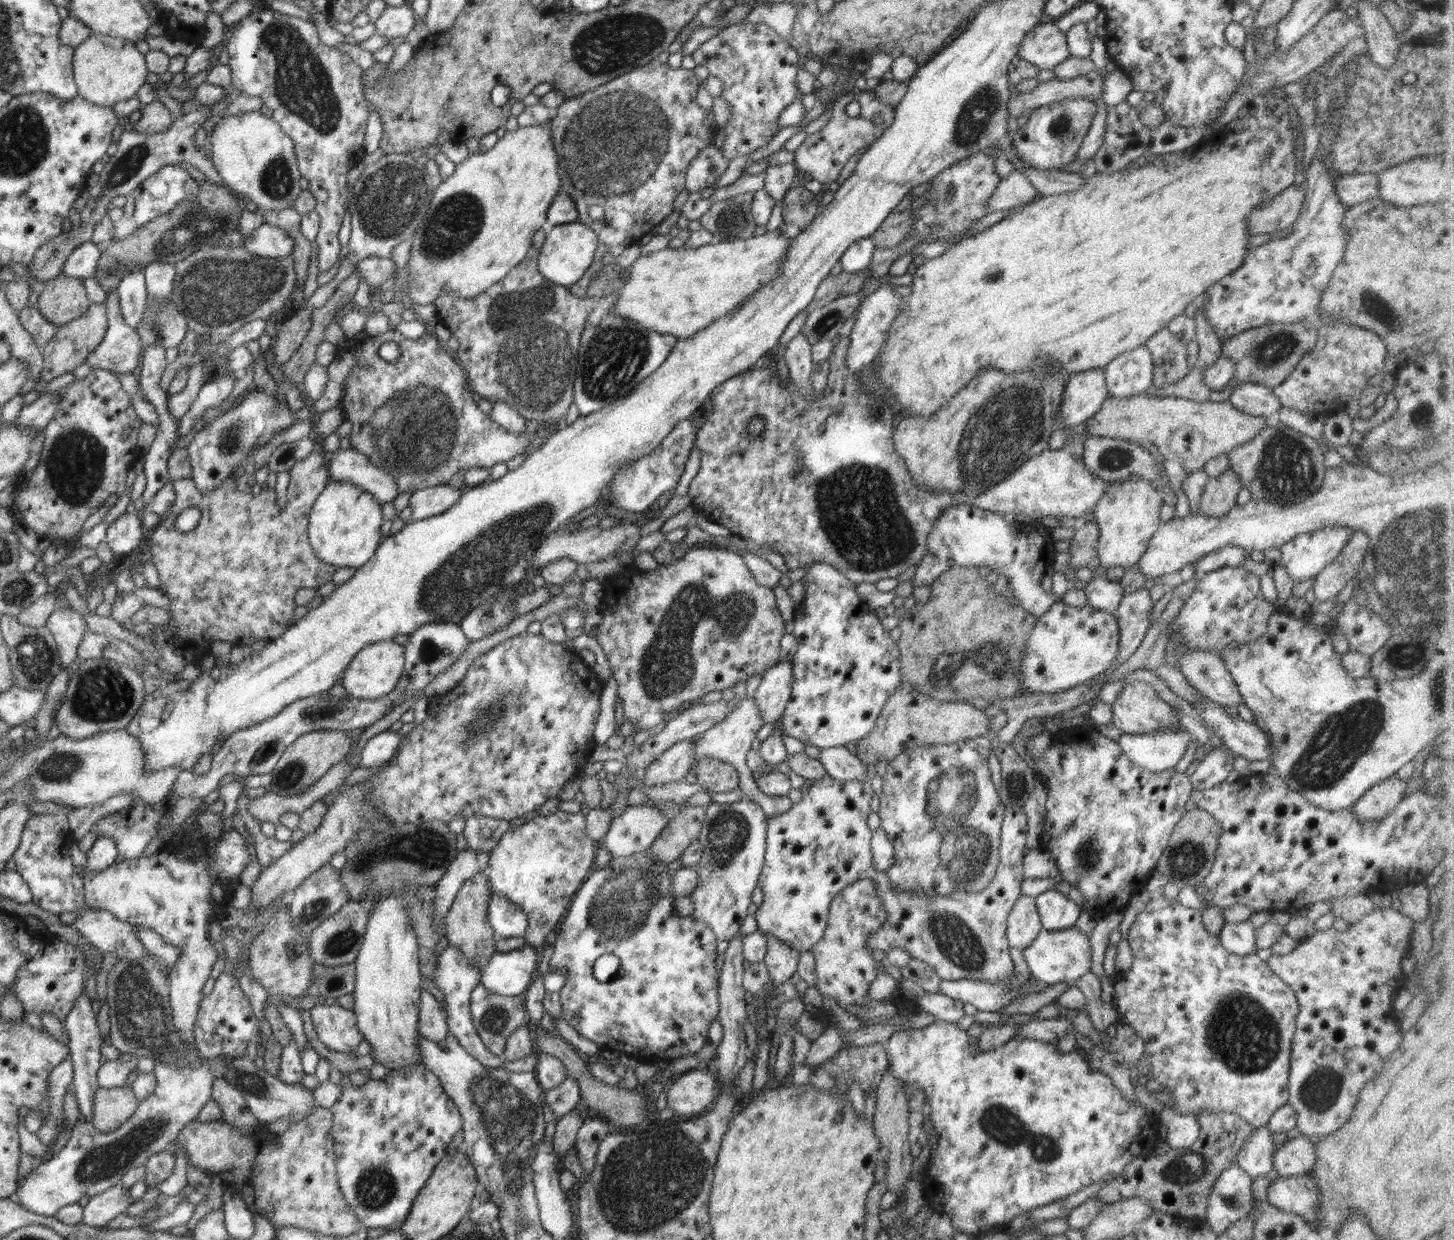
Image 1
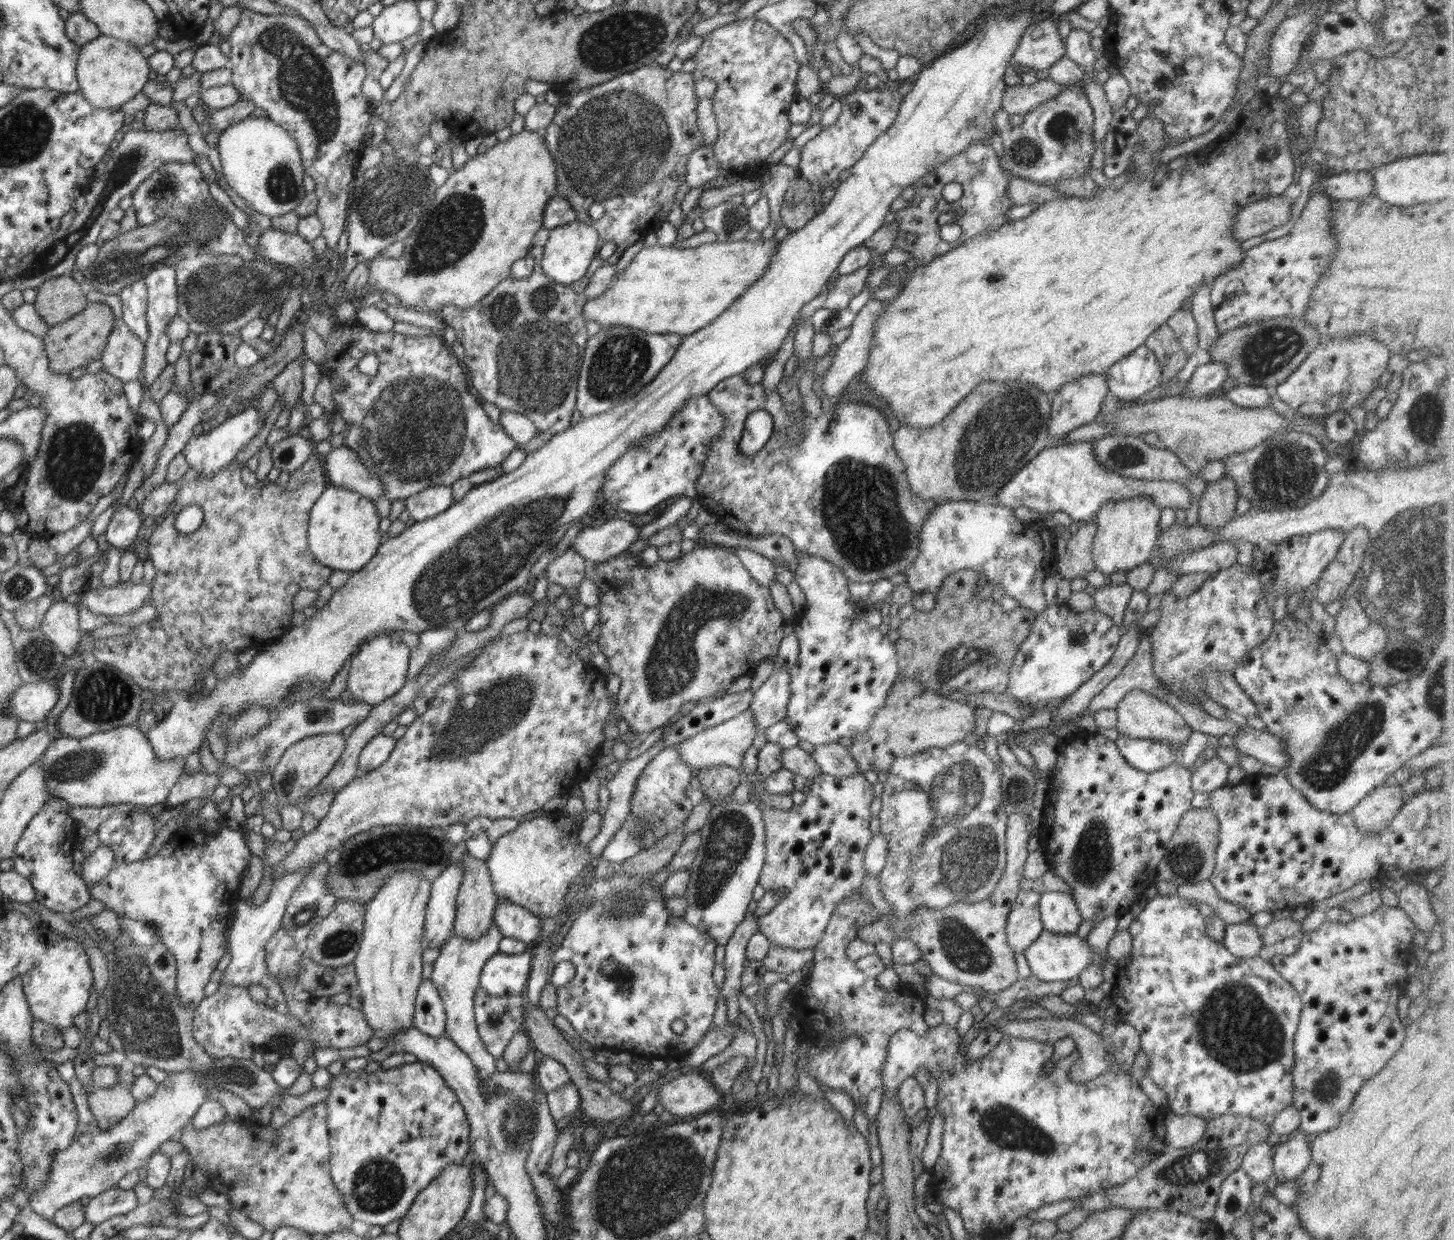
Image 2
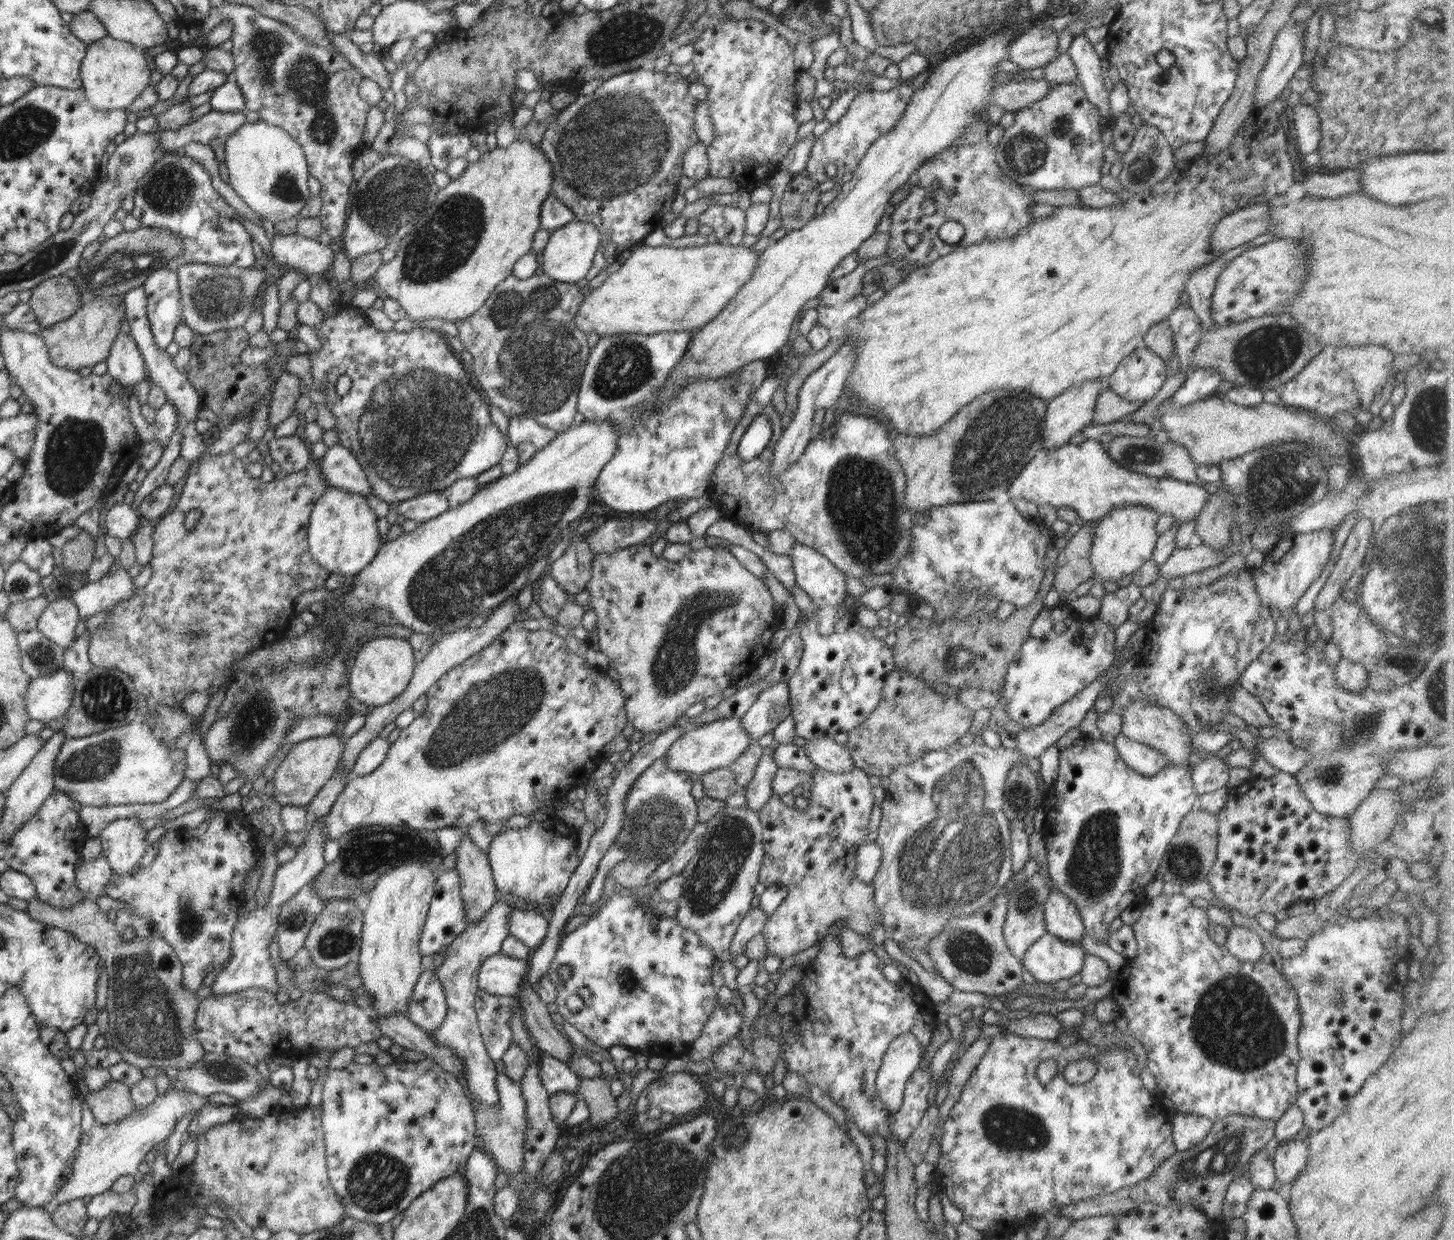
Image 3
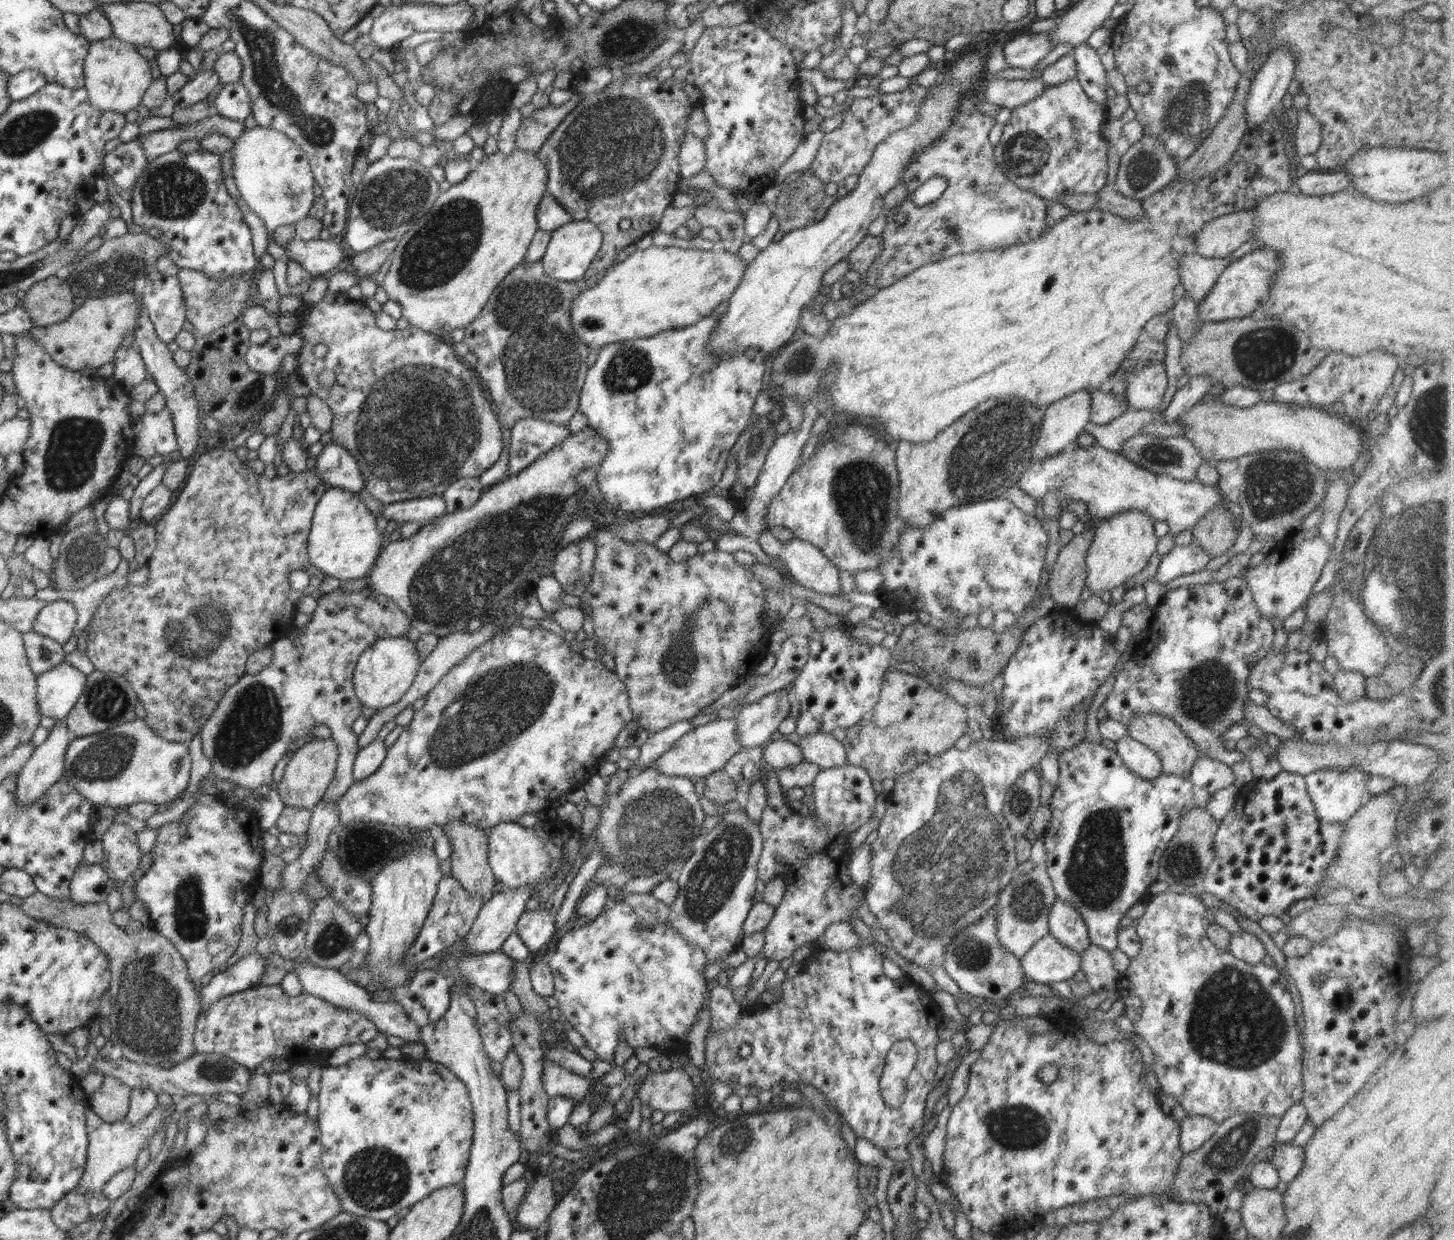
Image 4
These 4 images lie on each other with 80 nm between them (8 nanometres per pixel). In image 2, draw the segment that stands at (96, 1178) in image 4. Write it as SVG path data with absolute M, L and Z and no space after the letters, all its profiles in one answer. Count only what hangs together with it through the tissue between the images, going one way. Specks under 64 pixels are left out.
M196 1071L172 1073L166 1082L158 1086L156 1094L148 1100L137 1102L132 1112L112 1128L102 1130L89 1109L88 1101L84 1097L86 1089L80 1084L78 1077L74 1076L69 1088L78 1113L74 1142L56 1156L47 1183L29 1201L29 1206L36 1214L50 1220L57 1210L67 1204L80 1201L84 1196L93 1197L103 1193L116 1186L126 1174L137 1172L145 1159L159 1151L160 1145L177 1137L208 1097L208 1090Z

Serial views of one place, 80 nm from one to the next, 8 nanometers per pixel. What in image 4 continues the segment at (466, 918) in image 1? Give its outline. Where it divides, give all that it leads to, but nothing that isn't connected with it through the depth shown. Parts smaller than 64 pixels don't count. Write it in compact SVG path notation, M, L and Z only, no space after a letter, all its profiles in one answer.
M452 819L442 828L452 847L449 861L451 862L451 876L454 877L469 893L479 894L483 900L492 898L497 890L495 885L495 876L488 862L488 839L486 831L478 826L468 824L467 822Z

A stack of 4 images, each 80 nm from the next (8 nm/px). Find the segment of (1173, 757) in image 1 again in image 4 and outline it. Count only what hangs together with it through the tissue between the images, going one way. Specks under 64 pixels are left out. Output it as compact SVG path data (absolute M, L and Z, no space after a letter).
M1124 735L1115 744L1117 755L1122 762L1143 779L1152 780L1163 772L1164 766L1158 755L1130 735Z

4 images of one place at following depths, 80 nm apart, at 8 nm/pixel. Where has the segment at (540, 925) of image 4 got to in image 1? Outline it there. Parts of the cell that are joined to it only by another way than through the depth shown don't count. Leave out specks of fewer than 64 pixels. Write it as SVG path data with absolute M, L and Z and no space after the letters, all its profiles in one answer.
M491 890L488 899L488 922L495 938L522 937L528 928L528 919L522 909Z

